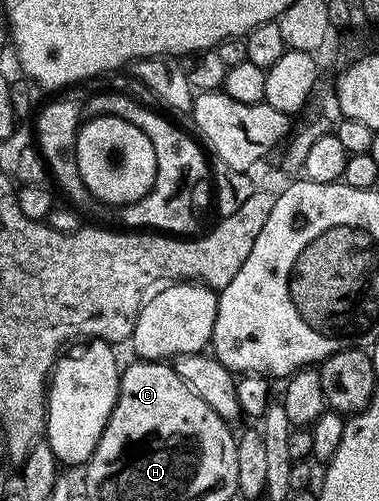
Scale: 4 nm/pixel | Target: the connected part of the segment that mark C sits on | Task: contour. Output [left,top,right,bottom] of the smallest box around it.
[89,360,237,482]

